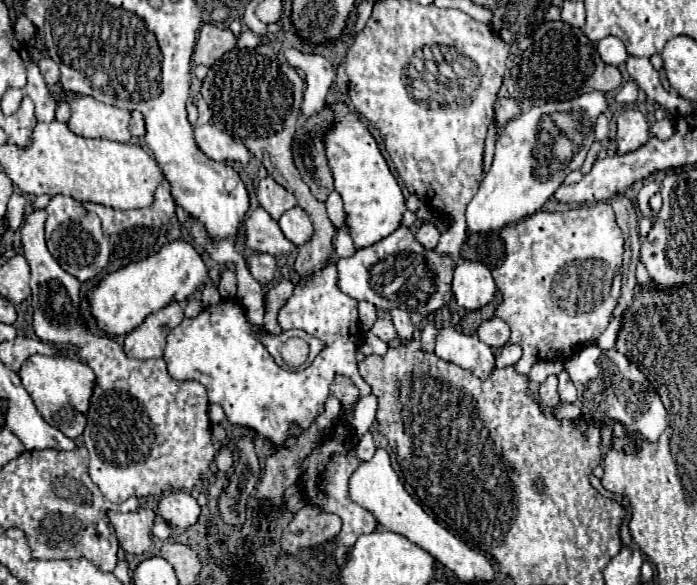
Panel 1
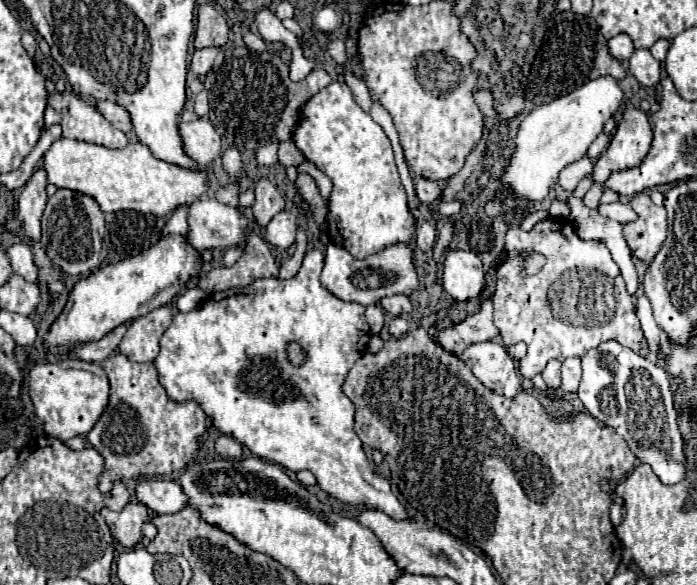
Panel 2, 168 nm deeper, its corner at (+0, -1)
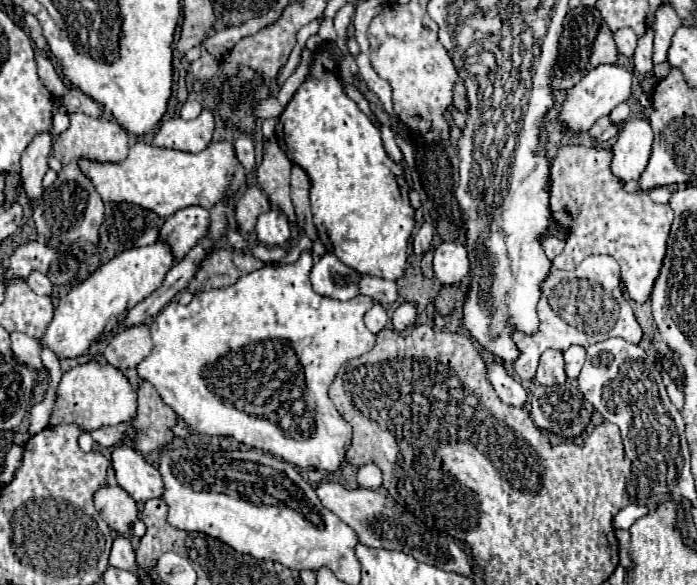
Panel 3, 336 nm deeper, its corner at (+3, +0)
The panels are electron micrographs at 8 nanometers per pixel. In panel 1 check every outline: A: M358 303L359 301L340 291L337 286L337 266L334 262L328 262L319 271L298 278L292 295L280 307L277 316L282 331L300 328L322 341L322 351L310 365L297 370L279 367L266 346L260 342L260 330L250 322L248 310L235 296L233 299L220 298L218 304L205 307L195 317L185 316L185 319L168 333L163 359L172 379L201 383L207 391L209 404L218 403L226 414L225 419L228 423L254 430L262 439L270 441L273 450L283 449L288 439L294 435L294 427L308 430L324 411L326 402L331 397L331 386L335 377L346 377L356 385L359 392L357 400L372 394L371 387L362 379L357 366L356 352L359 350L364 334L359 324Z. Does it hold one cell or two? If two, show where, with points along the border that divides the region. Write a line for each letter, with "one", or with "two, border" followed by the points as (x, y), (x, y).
A: one

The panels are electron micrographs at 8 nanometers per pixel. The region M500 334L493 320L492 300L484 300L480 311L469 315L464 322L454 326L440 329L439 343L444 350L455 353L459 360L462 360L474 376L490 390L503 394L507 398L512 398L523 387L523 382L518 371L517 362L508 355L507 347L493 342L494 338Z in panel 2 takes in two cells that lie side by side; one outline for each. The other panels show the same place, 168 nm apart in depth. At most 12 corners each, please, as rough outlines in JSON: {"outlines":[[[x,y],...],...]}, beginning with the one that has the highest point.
{"outlines":[[[492,300],[464,322],[440,329],[439,343],[451,353],[500,334]],[[493,341],[455,353],[490,390],[523,387],[517,362]]]}

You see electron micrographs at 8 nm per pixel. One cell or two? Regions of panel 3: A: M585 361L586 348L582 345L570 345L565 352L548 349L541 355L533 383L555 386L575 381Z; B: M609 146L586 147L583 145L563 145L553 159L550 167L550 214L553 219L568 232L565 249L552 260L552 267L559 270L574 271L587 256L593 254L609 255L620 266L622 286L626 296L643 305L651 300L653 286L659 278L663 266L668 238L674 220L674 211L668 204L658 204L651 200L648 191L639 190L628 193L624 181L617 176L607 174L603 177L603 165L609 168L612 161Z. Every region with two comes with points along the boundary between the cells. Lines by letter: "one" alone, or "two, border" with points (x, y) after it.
A: two, border (564, 352), (563, 367), (568, 379)
B: one

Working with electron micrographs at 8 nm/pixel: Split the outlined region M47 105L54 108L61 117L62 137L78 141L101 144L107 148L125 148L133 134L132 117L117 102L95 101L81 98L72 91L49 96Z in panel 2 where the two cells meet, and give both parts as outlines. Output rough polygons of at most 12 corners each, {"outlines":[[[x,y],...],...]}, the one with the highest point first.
{"outlines":[[[49,96],[64,138],[107,148],[131,139],[91,99]],[[95,101],[104,118],[128,136],[133,134],[132,117],[123,106]]]}

